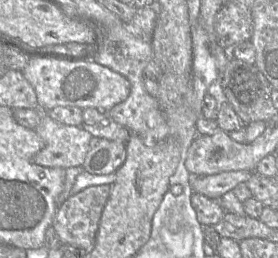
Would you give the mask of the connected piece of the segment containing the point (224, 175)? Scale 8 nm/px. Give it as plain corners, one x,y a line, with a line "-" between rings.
247,170
221,172
208,176
192,176
190,186
193,193
202,194
210,199
219,200
239,183
246,183
253,172

